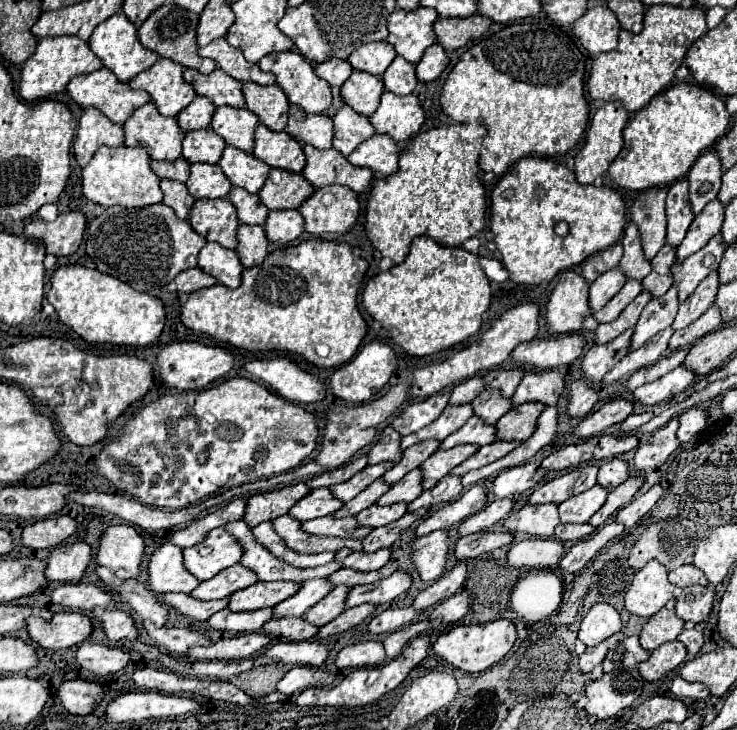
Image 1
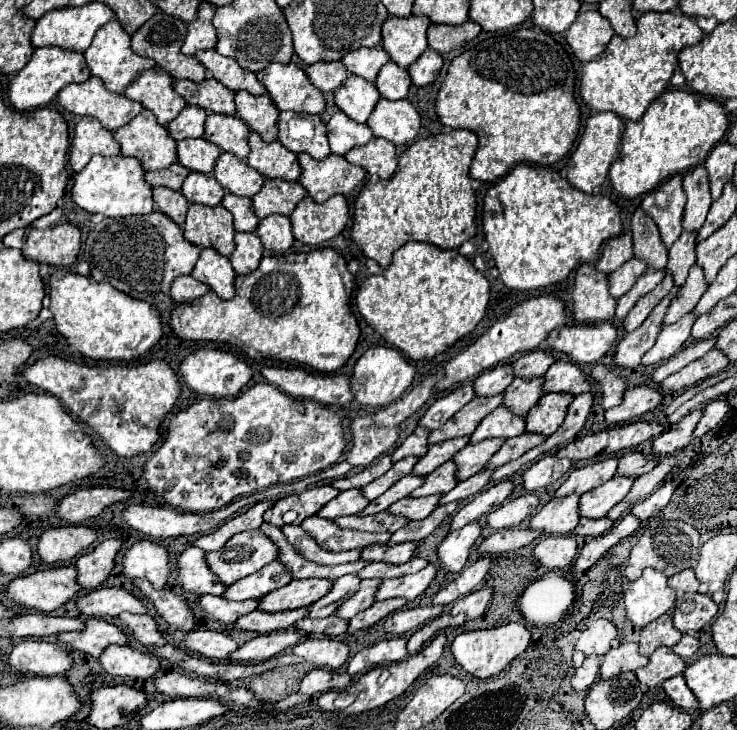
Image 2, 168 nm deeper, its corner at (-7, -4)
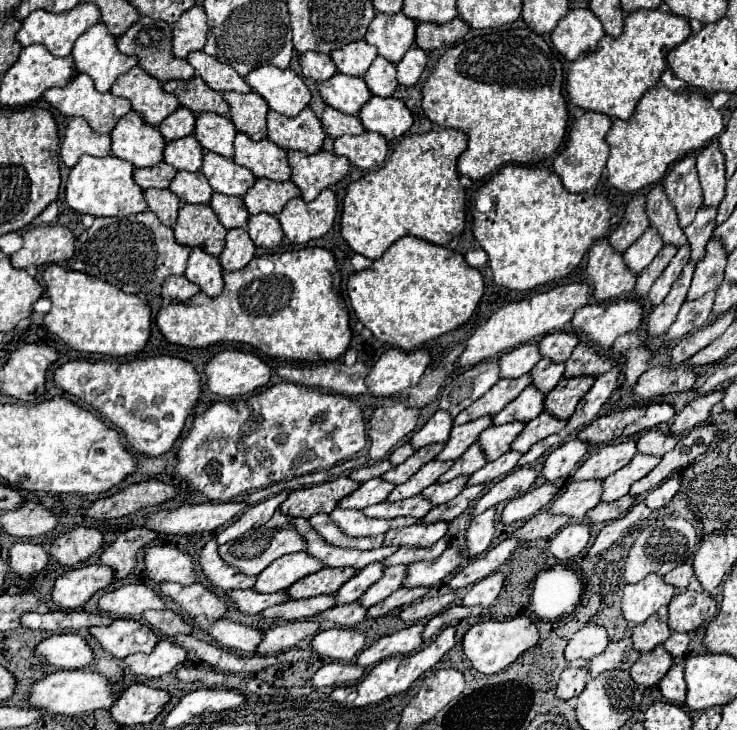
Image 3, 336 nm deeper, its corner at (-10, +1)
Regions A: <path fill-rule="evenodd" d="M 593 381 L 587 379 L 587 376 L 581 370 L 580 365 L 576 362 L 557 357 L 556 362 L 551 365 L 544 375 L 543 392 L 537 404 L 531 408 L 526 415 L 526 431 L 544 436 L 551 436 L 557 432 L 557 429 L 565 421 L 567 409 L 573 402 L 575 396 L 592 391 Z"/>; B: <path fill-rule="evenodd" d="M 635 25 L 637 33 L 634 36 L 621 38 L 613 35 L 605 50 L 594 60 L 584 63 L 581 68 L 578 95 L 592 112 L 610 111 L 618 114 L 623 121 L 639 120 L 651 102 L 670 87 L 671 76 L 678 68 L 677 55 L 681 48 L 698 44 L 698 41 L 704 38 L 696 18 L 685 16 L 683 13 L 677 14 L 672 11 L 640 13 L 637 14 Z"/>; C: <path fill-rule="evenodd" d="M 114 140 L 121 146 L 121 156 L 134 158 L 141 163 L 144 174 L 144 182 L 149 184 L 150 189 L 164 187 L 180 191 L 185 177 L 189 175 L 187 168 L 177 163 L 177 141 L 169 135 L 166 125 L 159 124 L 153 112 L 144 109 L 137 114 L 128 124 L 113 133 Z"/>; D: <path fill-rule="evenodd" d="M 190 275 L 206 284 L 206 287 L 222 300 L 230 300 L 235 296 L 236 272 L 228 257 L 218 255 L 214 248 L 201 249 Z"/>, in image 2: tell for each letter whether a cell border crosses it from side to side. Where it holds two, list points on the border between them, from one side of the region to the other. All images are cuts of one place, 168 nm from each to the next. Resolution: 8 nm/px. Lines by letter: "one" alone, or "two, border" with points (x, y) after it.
A: two, border (544, 393), (565, 391), (574, 396)
B: one
C: two, border (175, 162), (167, 167), (145, 171)
D: one

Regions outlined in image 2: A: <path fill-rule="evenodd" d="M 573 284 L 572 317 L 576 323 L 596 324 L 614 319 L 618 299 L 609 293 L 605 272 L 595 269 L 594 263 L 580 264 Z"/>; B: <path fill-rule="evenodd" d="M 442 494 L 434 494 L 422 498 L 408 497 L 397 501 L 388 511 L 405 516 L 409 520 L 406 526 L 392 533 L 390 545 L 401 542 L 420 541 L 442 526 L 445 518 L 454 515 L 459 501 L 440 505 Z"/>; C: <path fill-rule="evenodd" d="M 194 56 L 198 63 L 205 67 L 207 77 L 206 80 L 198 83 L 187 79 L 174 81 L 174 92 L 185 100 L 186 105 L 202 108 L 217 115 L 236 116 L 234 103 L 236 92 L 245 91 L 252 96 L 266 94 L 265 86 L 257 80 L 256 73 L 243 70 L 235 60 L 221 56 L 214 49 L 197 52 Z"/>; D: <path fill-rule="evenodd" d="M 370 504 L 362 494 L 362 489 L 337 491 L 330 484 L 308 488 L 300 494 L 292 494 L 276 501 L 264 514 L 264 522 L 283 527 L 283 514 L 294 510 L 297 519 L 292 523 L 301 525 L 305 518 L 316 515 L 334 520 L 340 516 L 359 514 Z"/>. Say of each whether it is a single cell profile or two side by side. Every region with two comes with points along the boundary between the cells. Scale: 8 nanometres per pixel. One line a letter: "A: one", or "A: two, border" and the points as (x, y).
A: one
B: two, border (440, 505), (425, 517), (409, 521)
C: two, border (207, 76), (209, 75), (220, 81), (227, 88), (235, 92)
D: two, border (341, 493), (333, 497), (315, 514)

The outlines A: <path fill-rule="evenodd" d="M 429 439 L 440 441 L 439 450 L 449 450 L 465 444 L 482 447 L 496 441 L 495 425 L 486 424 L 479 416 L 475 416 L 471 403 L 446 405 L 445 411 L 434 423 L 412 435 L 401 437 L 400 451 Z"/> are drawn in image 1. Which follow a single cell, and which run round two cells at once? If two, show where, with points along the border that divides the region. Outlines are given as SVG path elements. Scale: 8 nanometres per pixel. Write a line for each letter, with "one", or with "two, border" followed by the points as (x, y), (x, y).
A: two, border (473, 415), (456, 429), (440, 441)

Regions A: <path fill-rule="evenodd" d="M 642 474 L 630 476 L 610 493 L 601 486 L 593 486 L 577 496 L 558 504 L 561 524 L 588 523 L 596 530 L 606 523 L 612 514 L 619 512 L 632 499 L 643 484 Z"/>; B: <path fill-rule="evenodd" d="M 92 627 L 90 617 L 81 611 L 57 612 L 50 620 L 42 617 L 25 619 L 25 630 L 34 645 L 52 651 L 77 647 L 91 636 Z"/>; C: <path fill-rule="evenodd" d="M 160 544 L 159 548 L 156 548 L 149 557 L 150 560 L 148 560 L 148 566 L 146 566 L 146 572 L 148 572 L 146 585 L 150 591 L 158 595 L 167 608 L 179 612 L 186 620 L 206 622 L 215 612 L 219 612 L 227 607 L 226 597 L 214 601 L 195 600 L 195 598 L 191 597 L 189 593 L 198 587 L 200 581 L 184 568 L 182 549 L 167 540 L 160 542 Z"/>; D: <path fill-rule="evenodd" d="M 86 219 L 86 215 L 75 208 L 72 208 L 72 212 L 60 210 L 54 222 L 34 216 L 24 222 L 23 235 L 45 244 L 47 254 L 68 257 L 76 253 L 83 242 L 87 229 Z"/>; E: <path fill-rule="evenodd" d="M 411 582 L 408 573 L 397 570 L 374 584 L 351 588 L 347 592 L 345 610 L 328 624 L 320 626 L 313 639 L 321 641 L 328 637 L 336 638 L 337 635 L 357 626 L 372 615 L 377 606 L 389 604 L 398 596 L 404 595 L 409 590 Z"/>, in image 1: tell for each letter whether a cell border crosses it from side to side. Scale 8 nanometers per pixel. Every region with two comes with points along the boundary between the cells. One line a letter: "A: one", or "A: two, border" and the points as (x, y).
A: two, border (608, 492), (603, 504), (587, 522)
B: one
C: two, border (188, 593), (168, 591), (162, 592), (158, 596)
D: one
E: two, border (376, 607), (372, 603), (366, 602), (345, 609)

